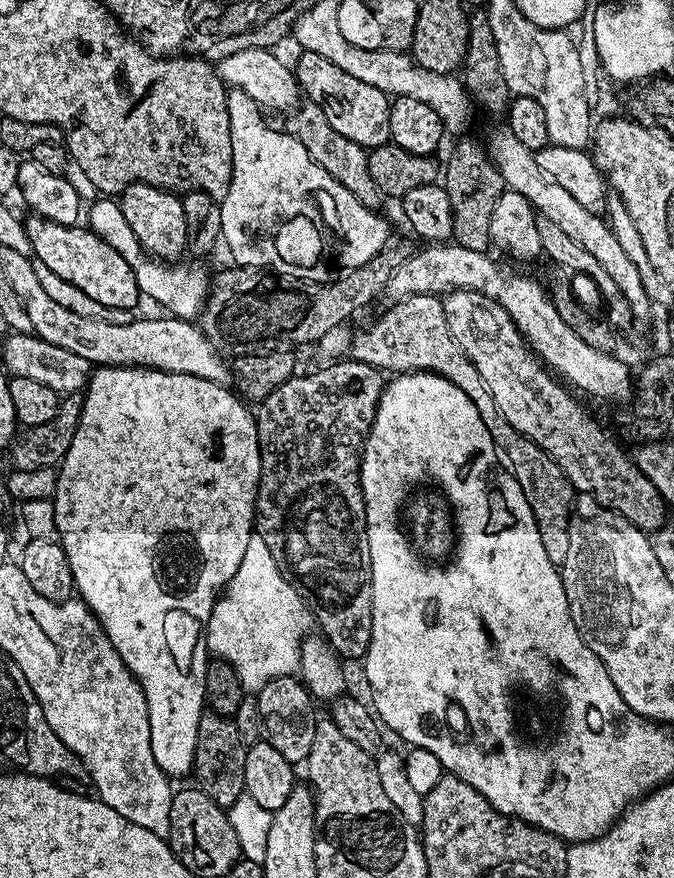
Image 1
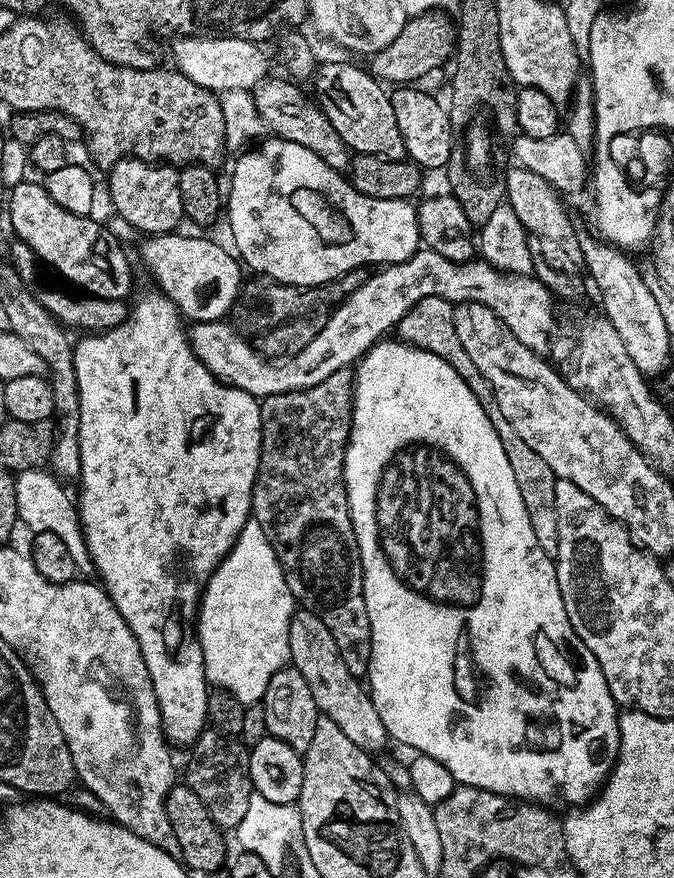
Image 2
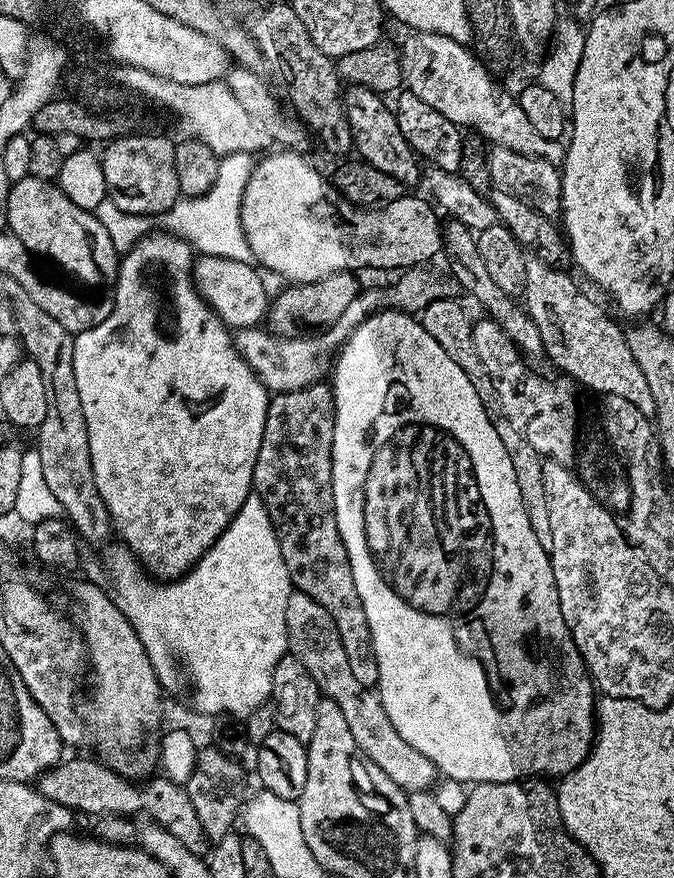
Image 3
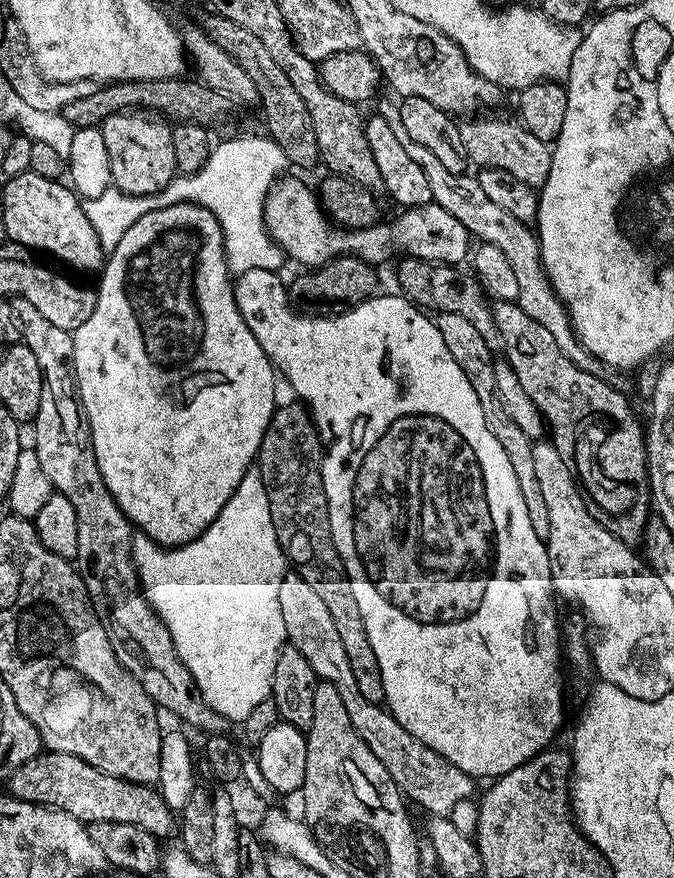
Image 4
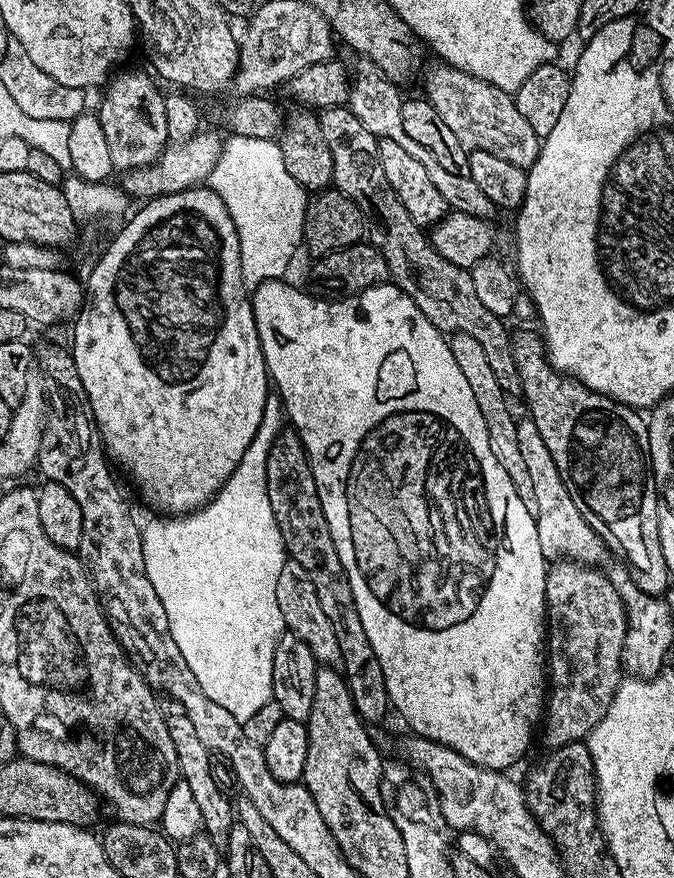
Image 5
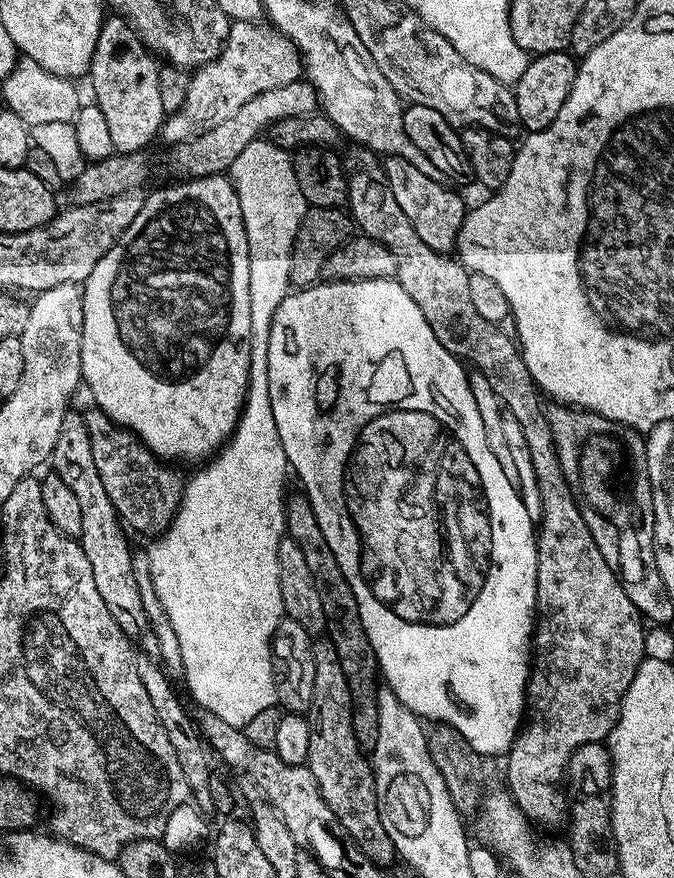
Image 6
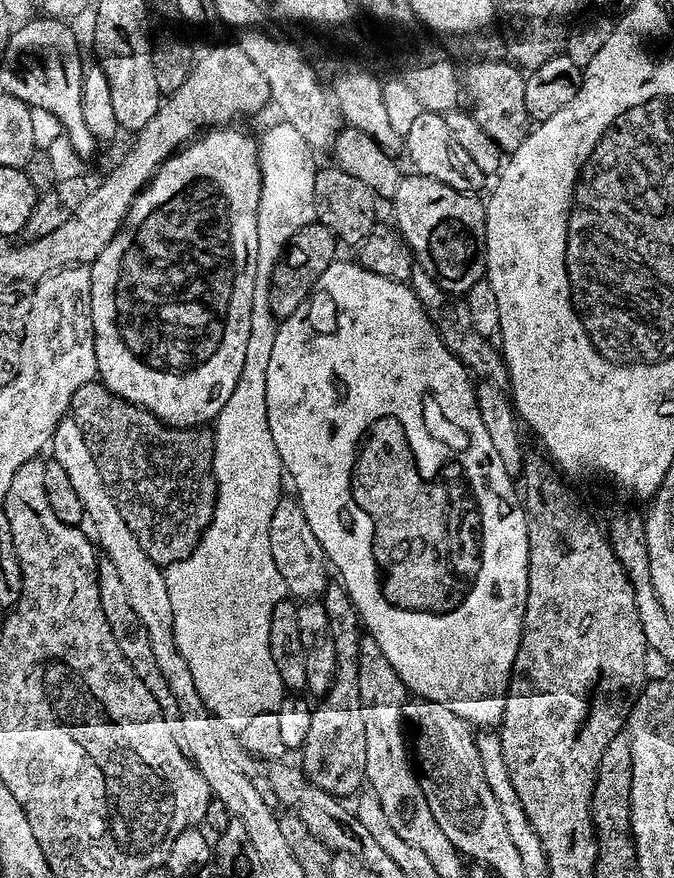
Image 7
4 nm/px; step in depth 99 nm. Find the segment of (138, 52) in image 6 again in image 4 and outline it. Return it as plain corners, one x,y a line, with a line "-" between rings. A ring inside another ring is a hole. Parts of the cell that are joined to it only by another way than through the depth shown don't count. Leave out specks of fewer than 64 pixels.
139,110
115,112
106,118
100,133
106,138
106,154
110,154
110,174
113,185
126,194
145,196
162,190
177,175
174,158
173,125
155,115

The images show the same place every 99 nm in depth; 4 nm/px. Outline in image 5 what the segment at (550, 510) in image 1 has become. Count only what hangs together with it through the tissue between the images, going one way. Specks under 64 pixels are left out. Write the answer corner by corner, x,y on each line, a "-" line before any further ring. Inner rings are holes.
455,333
448,340
450,350
454,354
454,362
462,369
462,375
478,401
478,410
482,410
482,418
486,418
486,434
490,438
490,450
494,450
494,458
498,458
498,466
510,474
510,482
514,482
514,490
518,490
518,498
522,498
522,506
534,514
538,510
534,502
534,485
530,483
530,474
526,470
526,462
522,458
522,450
518,447
518,430
516,429
517,417
512,416
508,409
509,397
504,395
502,386
498,386
498,378
494,378
494,370
482,350
481,344
470,338
470,334

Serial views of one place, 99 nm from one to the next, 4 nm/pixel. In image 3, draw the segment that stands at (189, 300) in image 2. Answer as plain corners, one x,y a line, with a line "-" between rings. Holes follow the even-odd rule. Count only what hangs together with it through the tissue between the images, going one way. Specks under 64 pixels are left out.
200,256
194,264
194,279
201,298
232,330
254,328
265,323
270,292
264,289
264,280
259,274
249,262
234,262
217,256

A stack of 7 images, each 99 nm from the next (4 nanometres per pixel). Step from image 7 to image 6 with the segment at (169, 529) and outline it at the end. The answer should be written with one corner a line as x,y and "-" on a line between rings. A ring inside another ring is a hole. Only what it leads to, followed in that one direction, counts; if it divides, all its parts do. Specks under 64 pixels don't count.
89,407
89,412
83,413
86,430
90,434
90,451
94,453
94,466
98,470
98,478
102,478
102,486
106,486
106,494
119,514
121,521
129,529
141,532
147,538
155,538
172,524
180,500
184,496
185,477
180,477
179,467
165,462
150,451
135,434
115,424
101,408

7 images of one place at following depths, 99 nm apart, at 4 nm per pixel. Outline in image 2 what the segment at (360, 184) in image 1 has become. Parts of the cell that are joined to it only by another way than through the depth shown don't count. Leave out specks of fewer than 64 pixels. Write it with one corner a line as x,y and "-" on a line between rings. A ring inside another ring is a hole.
265,78
257,84
252,92
253,100
257,104
258,114
265,123
267,131
273,137
298,142
298,146
306,146
326,162
326,166
337,170
347,169
350,163
350,150
342,142
338,130
330,126
330,118
321,110
311,95
306,96
299,83
291,79
272,80

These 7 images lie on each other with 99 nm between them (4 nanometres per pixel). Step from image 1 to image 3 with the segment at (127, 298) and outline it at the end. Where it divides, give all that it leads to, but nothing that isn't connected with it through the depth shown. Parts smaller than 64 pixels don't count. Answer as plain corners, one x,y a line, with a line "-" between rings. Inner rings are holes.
29,175
15,181
8,199
7,231
17,236
29,252
49,256
84,284
112,286
116,283
121,253
110,242
106,226
92,212
83,212
74,206
59,183

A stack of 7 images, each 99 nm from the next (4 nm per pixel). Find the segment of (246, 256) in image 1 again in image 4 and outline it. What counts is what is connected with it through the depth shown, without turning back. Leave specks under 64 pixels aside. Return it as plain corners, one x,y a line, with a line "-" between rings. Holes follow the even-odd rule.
291,174
276,181
268,191
264,203
266,230
272,241
284,252
289,261
297,260
300,266
319,266
336,256
361,256
373,266
380,266
387,256
404,252
405,257
426,260
433,264
459,265
469,251
469,232
442,206
431,203
417,208
406,208
389,224
377,222
369,228
345,228
332,223
324,214
319,195
312,192

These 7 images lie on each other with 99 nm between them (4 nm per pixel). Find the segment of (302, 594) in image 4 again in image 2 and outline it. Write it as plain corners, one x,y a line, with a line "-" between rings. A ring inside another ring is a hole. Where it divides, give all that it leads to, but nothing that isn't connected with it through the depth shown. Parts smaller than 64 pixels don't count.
303,610
292,613
288,654
291,667
306,678
306,686
310,686
310,694
314,694
314,702
321,716
335,722
338,730
342,730
354,746
376,754
384,743
389,743
388,731
382,726
382,718
378,718
378,710
374,710
367,687
354,674
350,674
350,670
346,670
346,662
342,662
342,654
338,654
338,645
334,643
334,634
326,630
326,622
322,622
318,614

